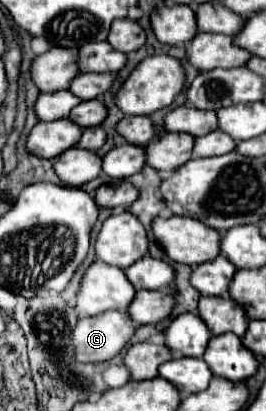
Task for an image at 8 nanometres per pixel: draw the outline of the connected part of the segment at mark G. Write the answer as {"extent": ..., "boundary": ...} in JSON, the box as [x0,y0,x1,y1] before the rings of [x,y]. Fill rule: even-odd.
{"extent":[71,310,135,364],"boundary":[[[107,310],[93,318],[81,318],[71,332],[75,360],[83,364],[111,360],[131,340],[133,332],[135,324],[121,310]]]}

